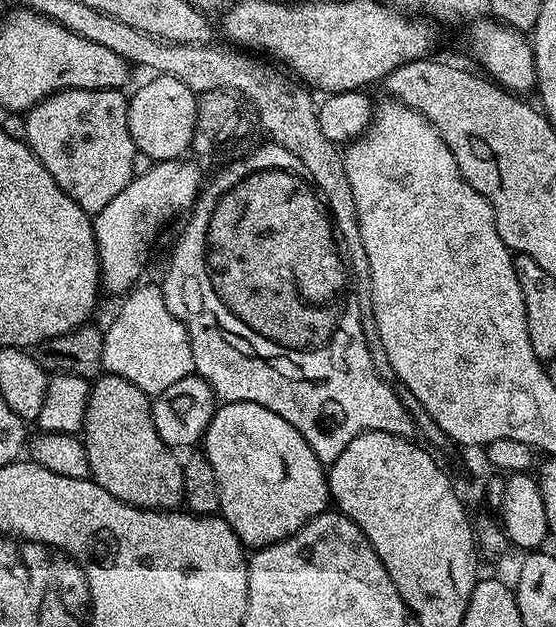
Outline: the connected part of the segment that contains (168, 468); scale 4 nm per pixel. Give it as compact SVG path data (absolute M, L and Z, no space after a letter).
M104 373L102 376L91 382L91 391L89 392L89 402L85 408L85 418L83 420L83 428L81 437L83 439L83 447L85 448L85 456L89 456L90 479L101 488L105 488L105 492L109 492L109 496L113 496L117 500L121 500L130 506L139 506L142 510L173 510L184 505L184 488L183 488L183 465L181 458L178 458L176 451L165 444L165 440L161 440L161 436L157 436L157 428L153 424L153 416L151 415L152 399L144 390L137 388L137 384L129 384L129 380L125 380L116 374Z

